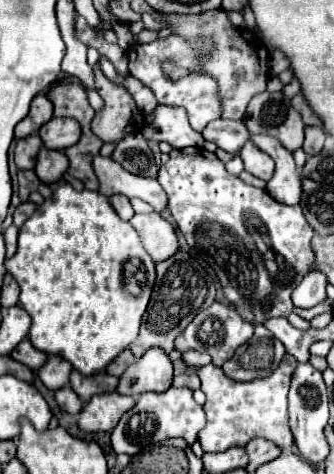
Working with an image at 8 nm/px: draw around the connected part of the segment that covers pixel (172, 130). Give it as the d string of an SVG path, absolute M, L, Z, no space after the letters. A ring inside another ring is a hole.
M158 105L154 111L154 123L144 129L144 137L150 141L166 141L174 149L182 147L202 147L204 137L202 133L196 133L188 119L186 111L182 107L168 107Z

